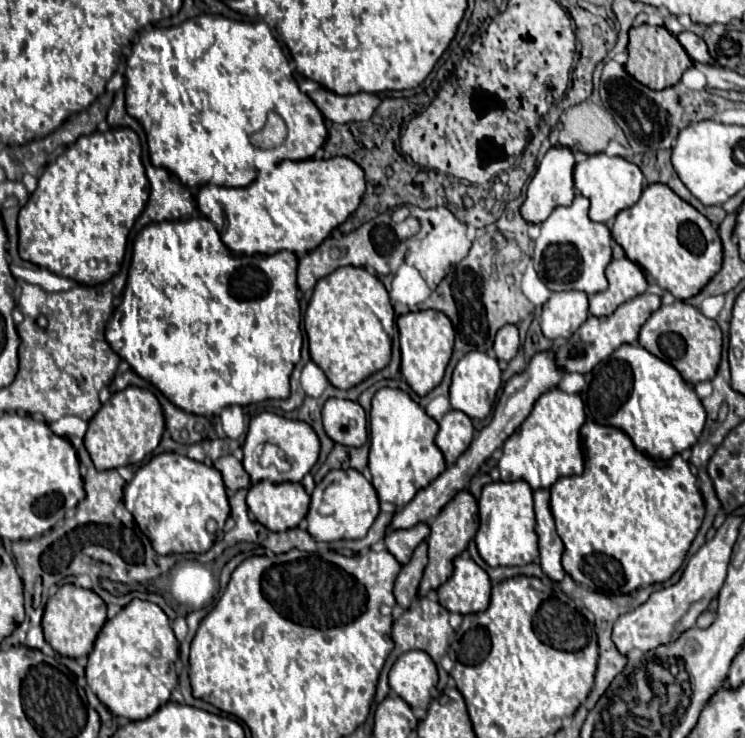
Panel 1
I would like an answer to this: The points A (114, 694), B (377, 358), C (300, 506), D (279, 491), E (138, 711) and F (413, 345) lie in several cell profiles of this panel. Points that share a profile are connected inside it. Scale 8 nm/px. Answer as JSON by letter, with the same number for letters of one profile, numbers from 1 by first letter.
{"A":1,"B":2,"C":3,"D":3,"E":1,"F":4}

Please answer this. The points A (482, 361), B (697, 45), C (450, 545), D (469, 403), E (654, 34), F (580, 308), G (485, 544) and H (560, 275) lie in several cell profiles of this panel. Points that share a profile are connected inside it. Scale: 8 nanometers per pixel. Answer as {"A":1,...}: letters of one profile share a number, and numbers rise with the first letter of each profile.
{"A":1,"B":2,"C":3,"D":1,"E":4,"F":5,"G":6,"H":7}

